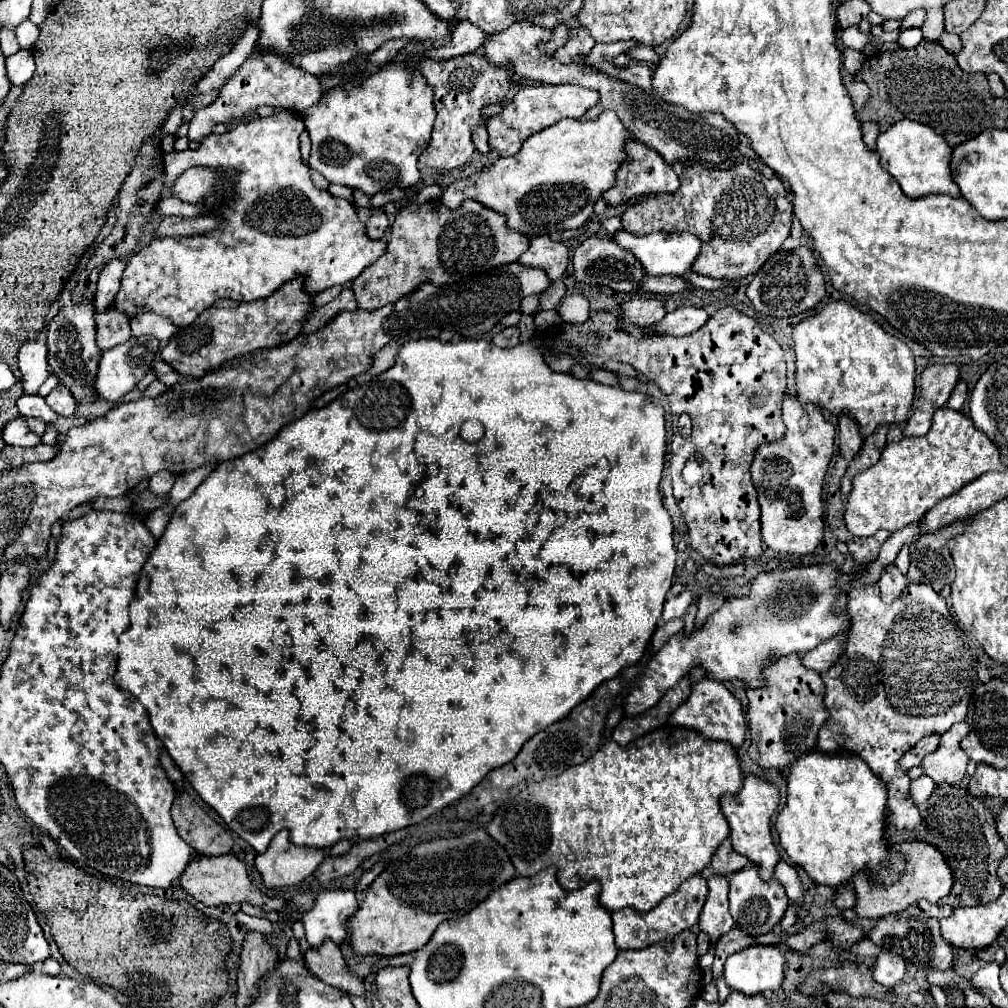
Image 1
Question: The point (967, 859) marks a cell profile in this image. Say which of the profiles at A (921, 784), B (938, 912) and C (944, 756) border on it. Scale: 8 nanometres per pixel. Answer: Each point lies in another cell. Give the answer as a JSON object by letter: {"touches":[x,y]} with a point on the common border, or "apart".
{"A":{"touches":[929,795]},"B":{"touches":[946,904]},"C":{"touches":[946,782]}}

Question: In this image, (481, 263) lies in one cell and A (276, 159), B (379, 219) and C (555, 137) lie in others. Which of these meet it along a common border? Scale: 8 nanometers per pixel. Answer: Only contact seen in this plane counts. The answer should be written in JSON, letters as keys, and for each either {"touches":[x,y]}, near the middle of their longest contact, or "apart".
{"A":{"touches":[370,264]},"B":{"touches":[388,227]},"C":{"touches":[488,209]}}

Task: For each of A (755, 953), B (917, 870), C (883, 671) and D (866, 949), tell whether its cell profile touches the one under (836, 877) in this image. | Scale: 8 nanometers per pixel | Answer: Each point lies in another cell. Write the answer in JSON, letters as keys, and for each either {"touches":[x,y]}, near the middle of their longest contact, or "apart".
{"A":"apart","B":{"touches":[880,880]},"C":{"touches":[871,770]},"D":"apart"}

